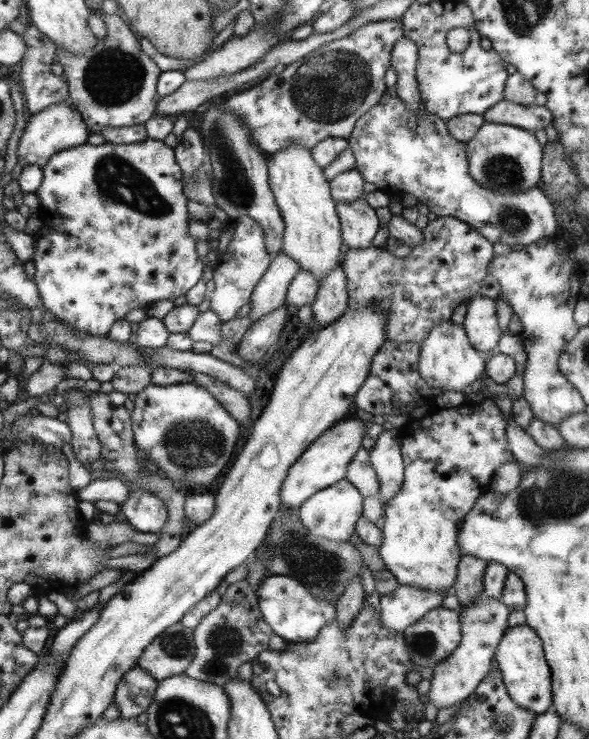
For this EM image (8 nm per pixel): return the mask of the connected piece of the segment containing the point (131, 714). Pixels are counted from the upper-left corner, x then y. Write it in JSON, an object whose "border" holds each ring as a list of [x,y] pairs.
{"border":[[[137,665],[127,672],[116,693],[116,706],[125,719],[135,718],[147,712],[155,700],[159,681],[152,678],[142,666]]]}

